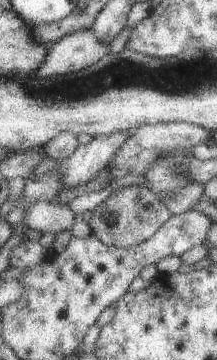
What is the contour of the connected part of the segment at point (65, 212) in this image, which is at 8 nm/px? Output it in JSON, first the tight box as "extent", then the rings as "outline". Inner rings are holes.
{"extent":[22,199,78,234],"outline":[[[45,199],[27,207],[22,224],[31,230],[54,234],[73,229],[77,218],[78,215],[75,215],[68,205]]]}

